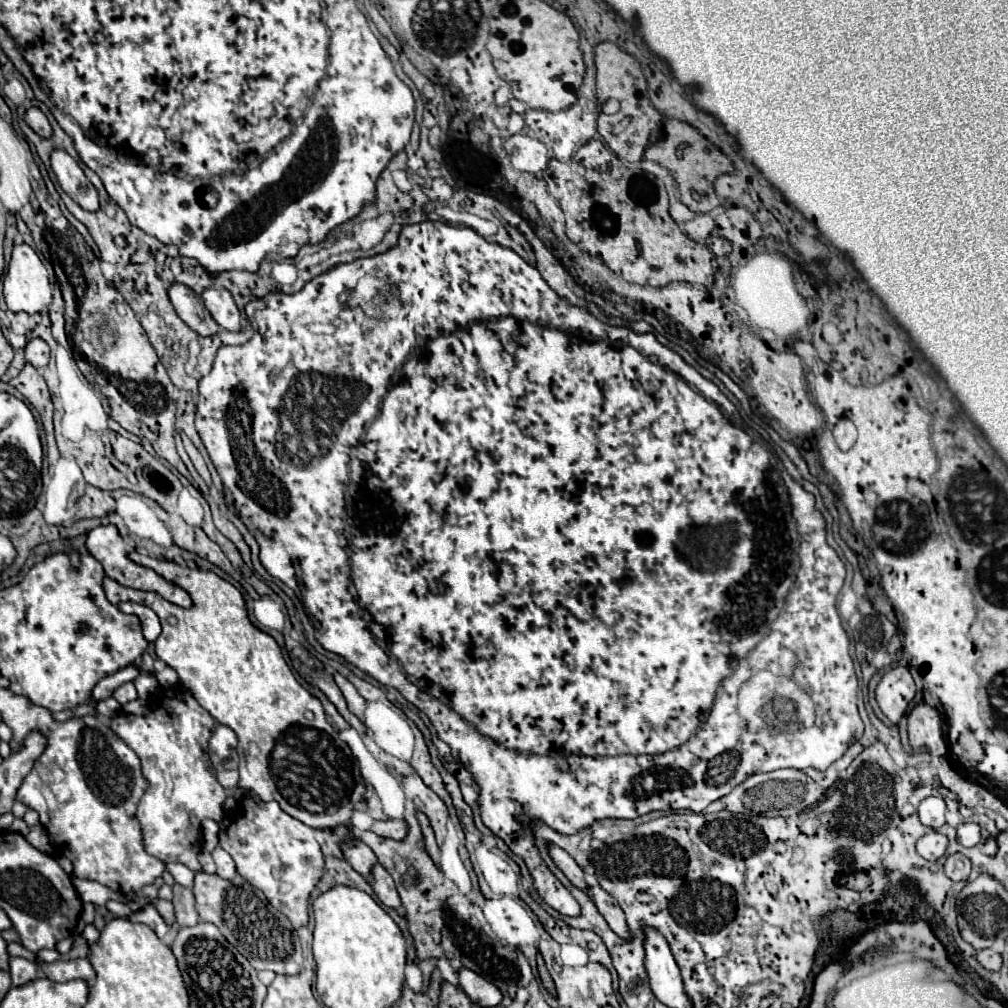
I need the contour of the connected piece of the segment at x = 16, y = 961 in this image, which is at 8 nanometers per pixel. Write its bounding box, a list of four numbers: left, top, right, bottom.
[9,957,37,985]

